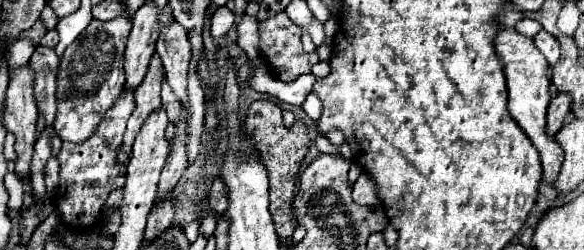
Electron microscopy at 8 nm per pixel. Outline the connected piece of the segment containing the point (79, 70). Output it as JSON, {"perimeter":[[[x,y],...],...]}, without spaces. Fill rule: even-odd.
{"perimeter":[[[119,17],[113,21],[93,19],[89,27],[65,49],[57,75],[57,115],[55,131],[59,139],[71,143],[87,141],[105,113],[123,93],[123,53],[131,33],[131,19]]]}

